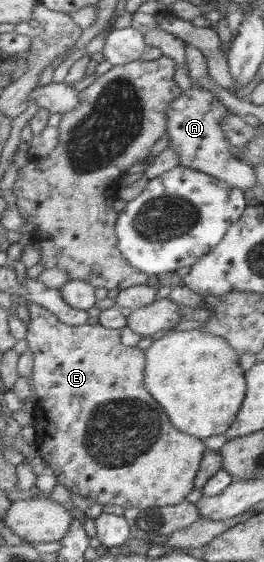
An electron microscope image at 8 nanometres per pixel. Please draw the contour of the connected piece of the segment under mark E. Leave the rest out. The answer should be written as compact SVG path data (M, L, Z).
M28 303L24 310L25 318L28 319L28 344L29 348L34 353L36 364L35 374L32 377L33 389L36 391L37 411L35 420L39 422L37 429L39 436L49 436L51 438L39 438L39 447L42 457L54 468L58 481L65 487L68 487L74 494L82 494L87 498L100 502L101 504L115 504L124 509L135 507L164 507L173 506L185 502L185 498L191 494L196 485L196 478L203 459L207 452L207 444L203 439L189 435L181 429L173 426L170 414L163 408L163 405L151 394L146 383L147 377L147 351L141 349L140 346L125 346L121 340L123 330L107 328L105 326L97 325L91 326L87 324L84 326L70 326L63 323L57 314L50 312L47 308L41 307L35 303Z

